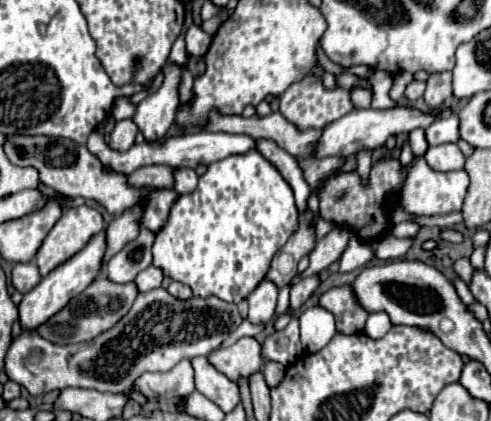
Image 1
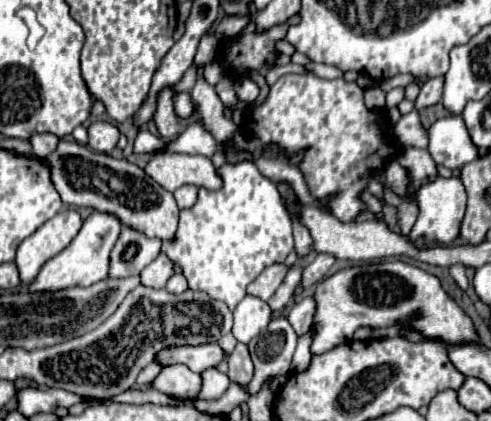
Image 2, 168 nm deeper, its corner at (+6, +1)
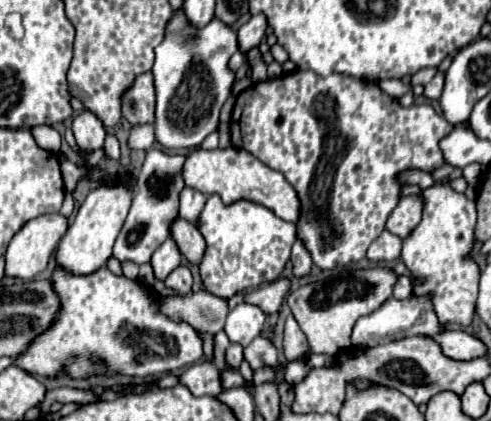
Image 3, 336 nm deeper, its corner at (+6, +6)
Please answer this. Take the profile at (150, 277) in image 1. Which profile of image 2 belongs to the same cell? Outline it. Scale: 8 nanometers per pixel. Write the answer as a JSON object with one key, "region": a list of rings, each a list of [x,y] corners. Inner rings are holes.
{"region":[[[161,252],[143,272],[141,272],[141,284],[151,286],[151,288],[163,288],[167,280],[173,276],[175,266],[173,262]]]}

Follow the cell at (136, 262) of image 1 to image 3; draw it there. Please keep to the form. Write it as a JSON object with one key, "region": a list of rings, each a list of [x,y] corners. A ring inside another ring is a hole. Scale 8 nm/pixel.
{"region":[[[159,149],[147,151],[147,159],[137,177],[137,191],[133,197],[131,211],[113,247],[113,257],[119,259],[121,263],[125,261],[133,261],[137,265],[147,263],[151,253],[169,237],[169,225],[173,217],[177,217],[179,193],[185,187],[181,177],[183,161],[185,161],[183,155],[165,155]]]}

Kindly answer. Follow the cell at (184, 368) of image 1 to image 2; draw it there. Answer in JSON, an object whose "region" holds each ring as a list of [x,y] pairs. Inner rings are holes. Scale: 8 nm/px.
{"region":[[[175,364],[175,366],[165,366],[159,376],[153,380],[153,388],[163,392],[163,394],[171,394],[171,396],[197,396],[201,390],[201,374],[191,372],[187,366],[183,364]]]}

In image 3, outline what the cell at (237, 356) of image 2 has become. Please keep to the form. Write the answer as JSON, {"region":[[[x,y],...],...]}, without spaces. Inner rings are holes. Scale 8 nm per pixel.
{"region":[[[233,343],[229,349],[227,349],[227,355],[225,355],[225,367],[227,369],[239,369],[243,363],[243,347]]]}

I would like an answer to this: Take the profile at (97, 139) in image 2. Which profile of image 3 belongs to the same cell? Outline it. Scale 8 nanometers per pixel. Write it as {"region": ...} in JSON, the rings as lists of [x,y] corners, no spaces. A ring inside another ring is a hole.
{"region":[[[83,111],[79,117],[73,119],[73,133],[75,133],[77,145],[85,151],[97,151],[105,143],[105,127],[89,111]]]}

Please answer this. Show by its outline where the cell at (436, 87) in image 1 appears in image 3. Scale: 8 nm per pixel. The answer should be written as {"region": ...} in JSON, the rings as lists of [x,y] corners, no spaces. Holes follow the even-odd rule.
{"region":[[[437,71],[437,75],[425,85],[425,97],[427,99],[439,99],[441,97],[441,91],[443,91],[443,81],[445,81],[445,75],[441,71]]]}

